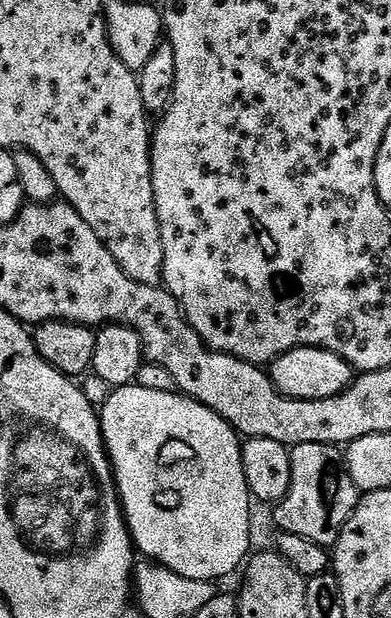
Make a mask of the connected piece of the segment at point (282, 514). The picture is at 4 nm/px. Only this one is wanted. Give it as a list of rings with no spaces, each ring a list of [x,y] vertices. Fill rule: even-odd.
[[[296,443],[290,448],[293,465],[293,481],[289,485],[289,493],[274,508],[275,523],[280,532],[288,531],[297,537],[305,537],[305,541],[313,541],[317,545],[331,549],[339,540],[339,534],[349,521],[349,517],[357,509],[361,498],[359,486],[349,477],[344,452],[338,446],[329,443]]]

